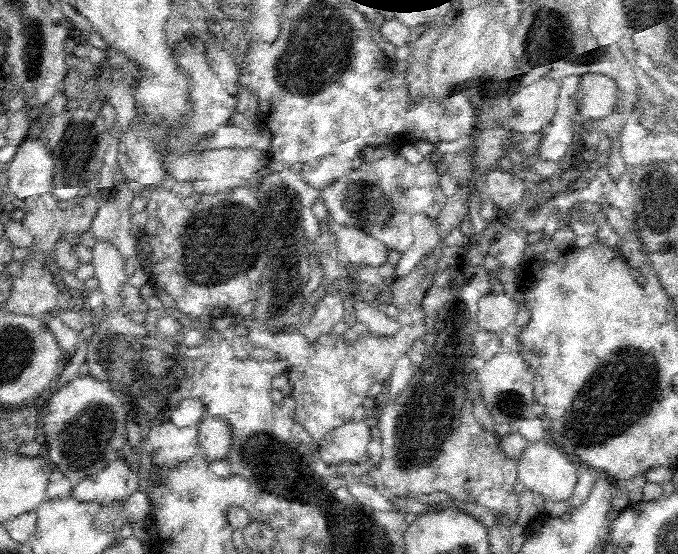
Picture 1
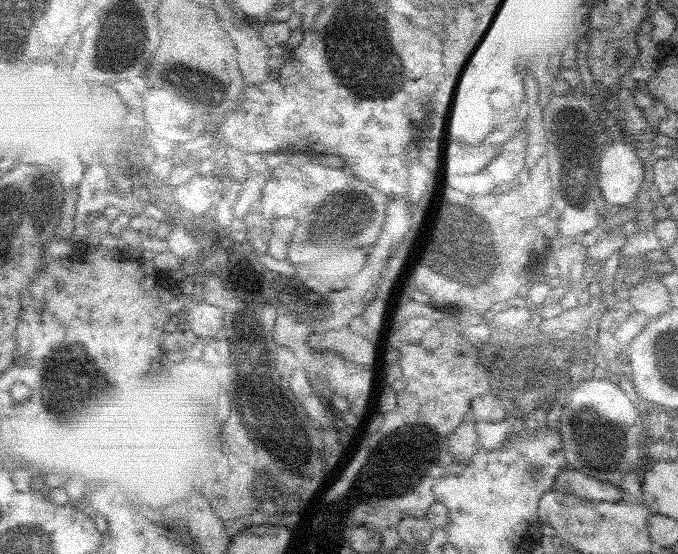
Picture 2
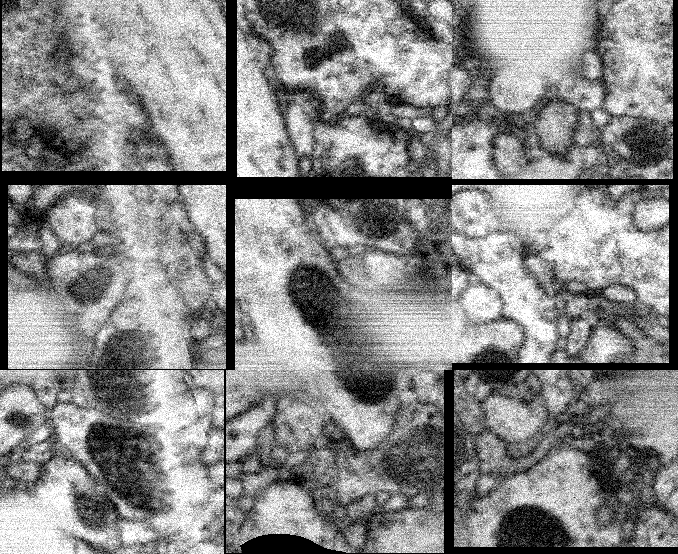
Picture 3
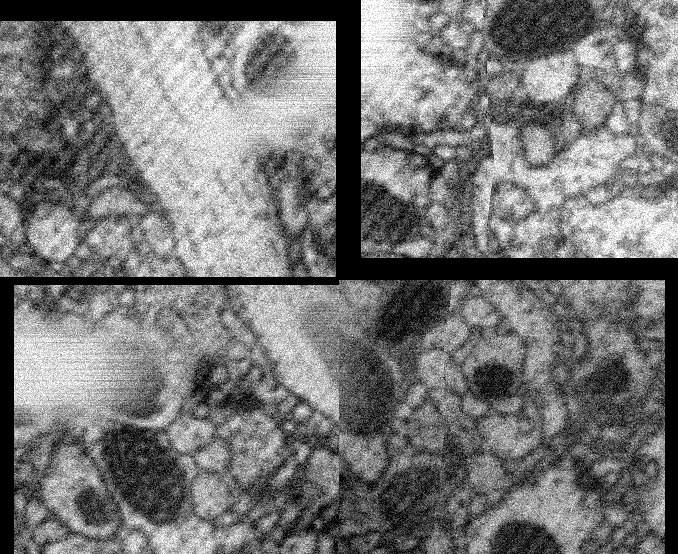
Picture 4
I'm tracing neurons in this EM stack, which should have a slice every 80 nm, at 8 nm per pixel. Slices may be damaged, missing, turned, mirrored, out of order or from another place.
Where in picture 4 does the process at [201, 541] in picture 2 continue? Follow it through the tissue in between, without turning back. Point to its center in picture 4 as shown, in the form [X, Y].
[486, 476]

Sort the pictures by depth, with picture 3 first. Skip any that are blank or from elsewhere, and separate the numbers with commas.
3, 4, 2, 1

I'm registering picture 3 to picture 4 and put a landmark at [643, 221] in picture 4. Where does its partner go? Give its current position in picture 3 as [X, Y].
[603, 231]

